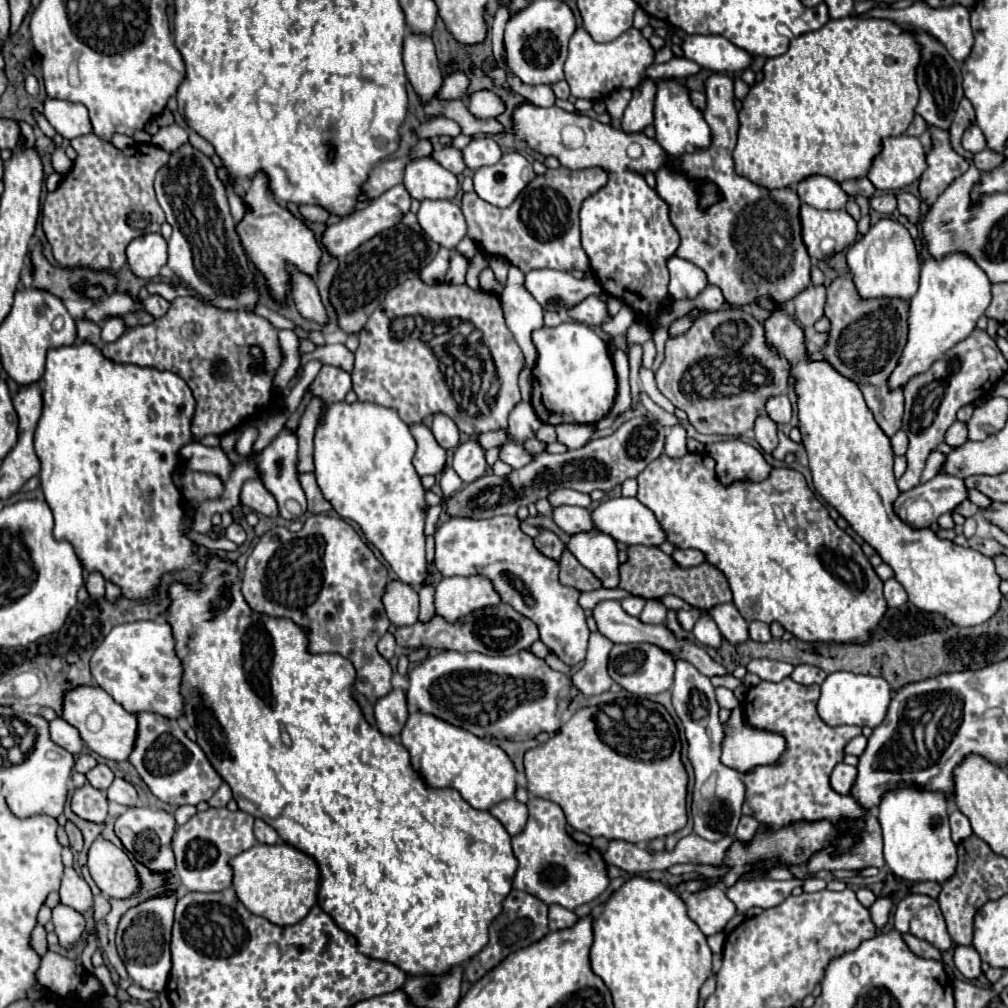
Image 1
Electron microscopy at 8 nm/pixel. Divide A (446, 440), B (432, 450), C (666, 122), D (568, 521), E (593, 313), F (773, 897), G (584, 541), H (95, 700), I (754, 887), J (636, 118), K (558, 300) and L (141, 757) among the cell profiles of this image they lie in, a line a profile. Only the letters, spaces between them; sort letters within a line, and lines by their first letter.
A
B
C
D
E
F I
G
H
J
K
L

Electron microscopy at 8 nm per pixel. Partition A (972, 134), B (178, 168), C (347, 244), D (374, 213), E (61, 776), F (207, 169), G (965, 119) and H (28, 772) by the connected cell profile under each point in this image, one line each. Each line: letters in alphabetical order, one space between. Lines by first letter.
A
B F
C D
E H
G

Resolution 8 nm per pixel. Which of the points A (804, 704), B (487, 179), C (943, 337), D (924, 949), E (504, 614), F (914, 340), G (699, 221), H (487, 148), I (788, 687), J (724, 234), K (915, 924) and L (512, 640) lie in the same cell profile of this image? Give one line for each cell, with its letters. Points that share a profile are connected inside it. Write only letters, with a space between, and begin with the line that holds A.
A I
B
C F
D
E L
G J
H
K

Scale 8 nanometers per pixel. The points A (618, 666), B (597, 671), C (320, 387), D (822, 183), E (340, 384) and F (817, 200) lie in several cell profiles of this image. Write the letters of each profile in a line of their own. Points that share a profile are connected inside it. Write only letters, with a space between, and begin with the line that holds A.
A
B
C E
D F

